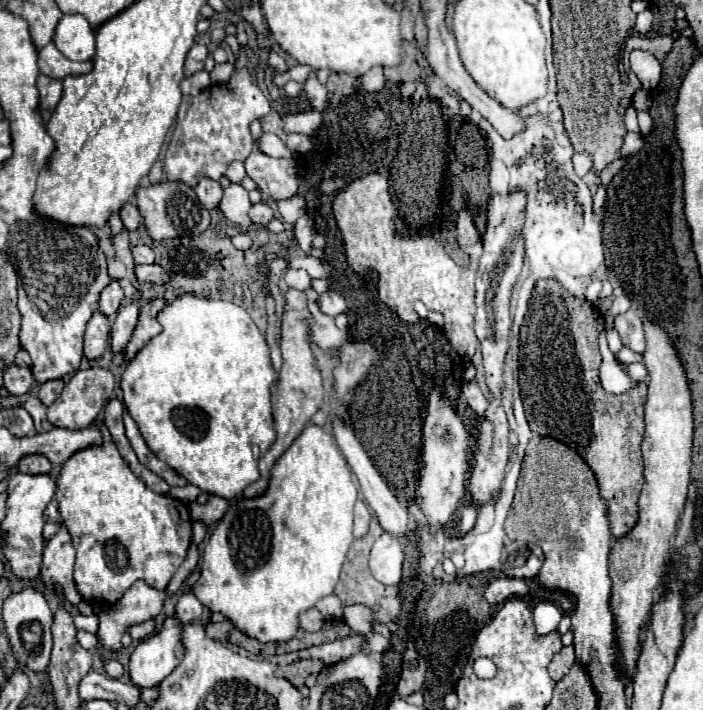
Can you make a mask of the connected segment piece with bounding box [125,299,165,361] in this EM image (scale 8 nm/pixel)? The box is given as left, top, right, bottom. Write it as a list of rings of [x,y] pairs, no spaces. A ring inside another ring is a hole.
[[[153,299],[141,307],[135,333],[125,349],[125,361],[131,361],[137,355],[137,351],[149,343],[151,337],[161,333],[161,325],[157,323],[155,317],[157,317],[157,311],[161,311],[163,307],[165,307],[165,299]]]

